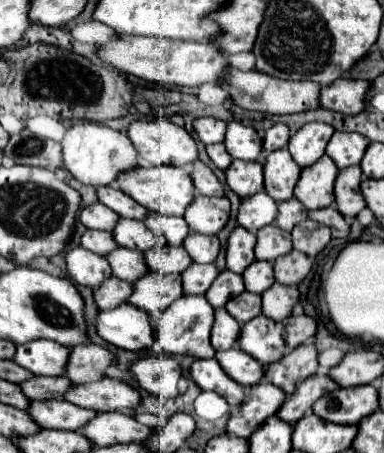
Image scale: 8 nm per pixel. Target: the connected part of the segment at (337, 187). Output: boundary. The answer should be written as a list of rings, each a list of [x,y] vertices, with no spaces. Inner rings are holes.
[[[358,165],[338,171],[336,183],[334,183],[334,197],[336,197],[336,209],[346,219],[356,217],[358,211],[362,211],[366,207],[362,193],[358,191],[360,177],[362,177],[362,171]]]

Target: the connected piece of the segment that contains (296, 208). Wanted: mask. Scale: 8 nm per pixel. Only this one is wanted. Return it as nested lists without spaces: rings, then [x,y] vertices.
[[[288,199],[278,203],[278,215],[274,219],[274,225],[278,225],[284,231],[292,231],[296,223],[306,219],[306,207],[298,199]]]

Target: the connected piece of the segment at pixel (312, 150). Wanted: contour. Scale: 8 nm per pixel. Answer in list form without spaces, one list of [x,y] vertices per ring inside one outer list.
[[[306,123],[288,141],[288,151],[292,159],[300,165],[312,165],[324,155],[324,147],[330,141],[334,129],[328,123]]]

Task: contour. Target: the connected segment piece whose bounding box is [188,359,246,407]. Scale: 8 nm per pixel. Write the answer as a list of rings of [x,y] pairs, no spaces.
[[[196,359],[190,369],[190,377],[196,381],[196,385],[204,391],[214,391],[222,395],[230,407],[238,407],[242,403],[242,397],[246,389],[240,383],[234,383],[220,367],[216,359]]]

